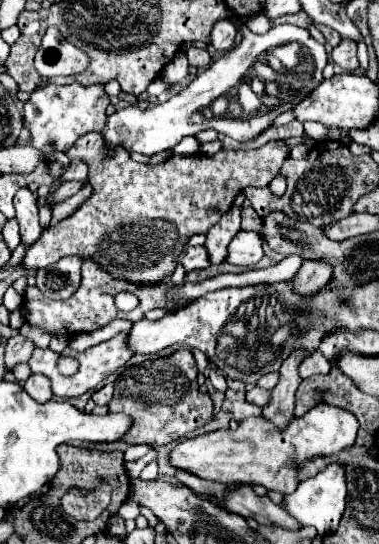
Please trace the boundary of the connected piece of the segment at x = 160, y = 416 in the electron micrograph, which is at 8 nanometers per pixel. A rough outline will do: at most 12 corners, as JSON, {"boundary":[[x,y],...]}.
{"boundary":[[193,353],[115,379],[129,445],[169,445],[211,421]]}

